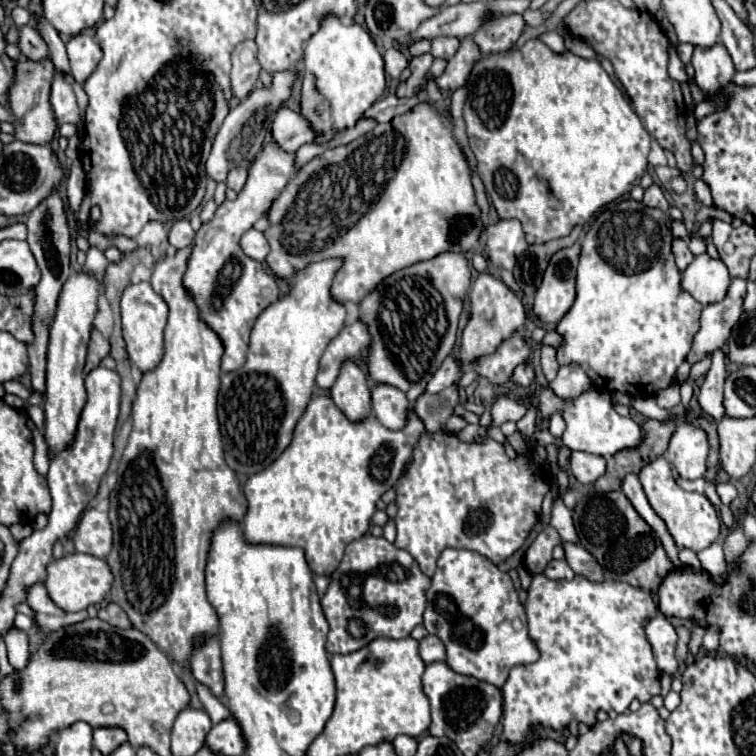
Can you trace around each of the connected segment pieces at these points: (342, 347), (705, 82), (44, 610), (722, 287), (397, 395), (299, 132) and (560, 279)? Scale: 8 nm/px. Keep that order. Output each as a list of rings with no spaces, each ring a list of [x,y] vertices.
[[[356,321],[346,325],[326,347],[324,355],[320,357],[320,369],[316,375],[316,385],[320,389],[330,389],[338,377],[340,363],[348,357],[360,359],[364,357],[364,349],[370,345],[370,335],[364,323]]]
[[[720,43],[708,49],[696,47],[692,55],[692,65],[696,69],[694,79],[704,91],[718,91],[732,81],[732,75],[736,71],[732,65],[732,57],[728,57],[728,49],[724,49],[724,45]]]
[[[38,581],[36,585],[28,587],[26,591],[26,603],[30,605],[30,609],[34,611],[34,621],[40,629],[40,633],[46,637],[48,633],[54,633],[56,629],[80,623],[88,617],[86,611],[78,611],[78,613],[66,613],[64,609],[60,609],[48,595],[48,589],[42,581]]]
[[[702,253],[694,257],[694,261],[686,267],[680,285],[706,307],[724,299],[730,277],[726,265],[720,259],[712,259],[708,253]]]
[[[376,383],[370,389],[372,395],[372,413],[378,417],[378,421],[388,429],[400,429],[406,423],[408,415],[408,399],[404,393],[392,385]]]
[[[280,105],[274,117],[272,137],[280,143],[284,151],[296,151],[304,143],[312,143],[316,139],[316,131],[306,117],[300,117],[298,111]]]
[[[580,243],[570,245],[566,249],[560,249],[552,259],[550,265],[544,273],[542,285],[536,291],[536,301],[534,301],[534,313],[548,323],[558,323],[564,313],[574,305],[576,299],[576,269],[578,269],[578,259],[580,259]]]

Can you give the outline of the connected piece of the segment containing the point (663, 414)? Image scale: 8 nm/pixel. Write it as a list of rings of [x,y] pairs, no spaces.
[[[634,397],[634,399],[632,399],[632,407],[634,407],[638,413],[642,413],[642,415],[646,415],[646,417],[650,417],[650,419],[658,419],[658,421],[666,421],[668,417],[674,417],[670,411],[660,409],[660,407],[654,403],[652,397]]]

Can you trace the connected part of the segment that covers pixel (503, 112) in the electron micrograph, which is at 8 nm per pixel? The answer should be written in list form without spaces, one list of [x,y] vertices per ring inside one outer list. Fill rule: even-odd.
[[[530,39],[516,51],[492,53],[492,55],[484,57],[482,61],[478,61],[474,65],[474,69],[468,77],[468,99],[466,99],[466,105],[464,105],[464,121],[466,121],[466,133],[468,133],[470,149],[474,151],[476,161],[478,161],[476,163],[476,173],[480,175],[480,179],[486,187],[486,195],[492,199],[500,219],[518,219],[522,223],[522,229],[526,233],[526,241],[530,245],[536,245],[536,243],[540,245],[540,243],[546,243],[546,241],[552,241],[552,239],[558,239],[558,237],[566,237],[576,225],[586,225],[600,207],[604,207],[610,201],[618,199],[620,195],[628,193],[646,171],[646,157],[648,157],[650,143],[652,143],[652,137],[644,129],[642,121],[638,119],[638,115],[634,113],[630,103],[624,99],[622,91],[612,83],[612,79],[608,77],[608,73],[602,69],[602,65],[598,61],[582,59],[582,57],[570,53],[570,51],[564,51],[564,53],[556,55],[540,39]],[[532,173],[534,173],[534,177],[538,177],[542,181],[548,181],[550,199],[534,199]]]

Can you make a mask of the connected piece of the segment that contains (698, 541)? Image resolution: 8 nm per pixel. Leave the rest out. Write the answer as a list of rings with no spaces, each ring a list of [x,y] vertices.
[[[660,455],[654,461],[650,461],[648,465],[644,465],[644,469],[638,473],[640,483],[646,491],[646,497],[652,505],[652,509],[664,519],[668,531],[672,533],[674,541],[678,547],[686,547],[692,551],[702,551],[708,545],[712,545],[718,535],[720,535],[720,519],[716,509],[712,507],[712,503],[706,499],[706,495],[696,493],[696,491],[684,491],[674,477],[674,469],[672,465]]]

